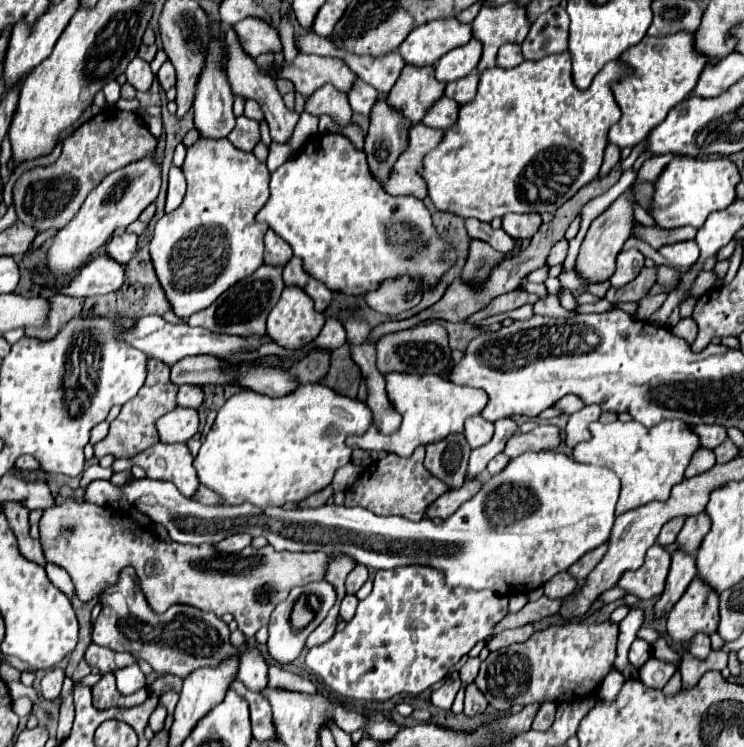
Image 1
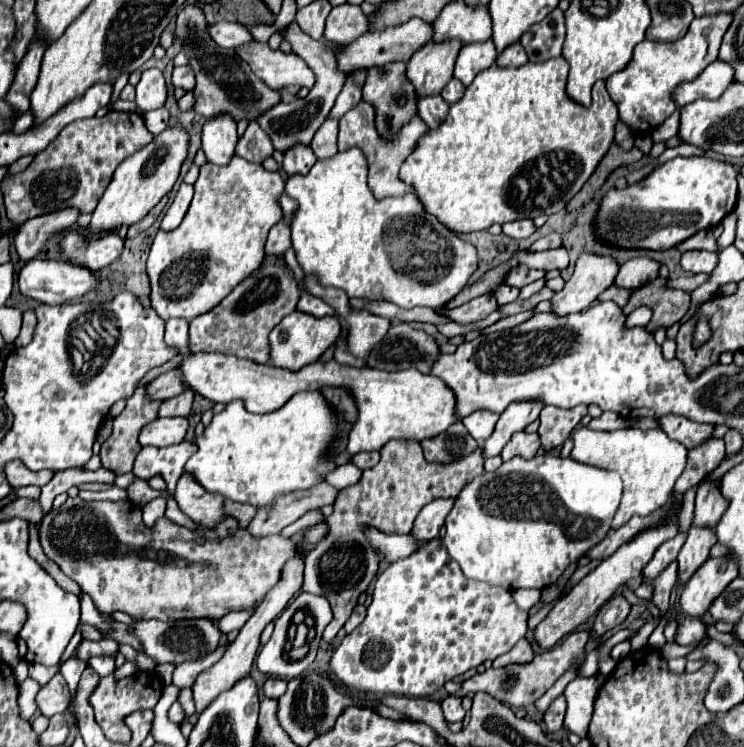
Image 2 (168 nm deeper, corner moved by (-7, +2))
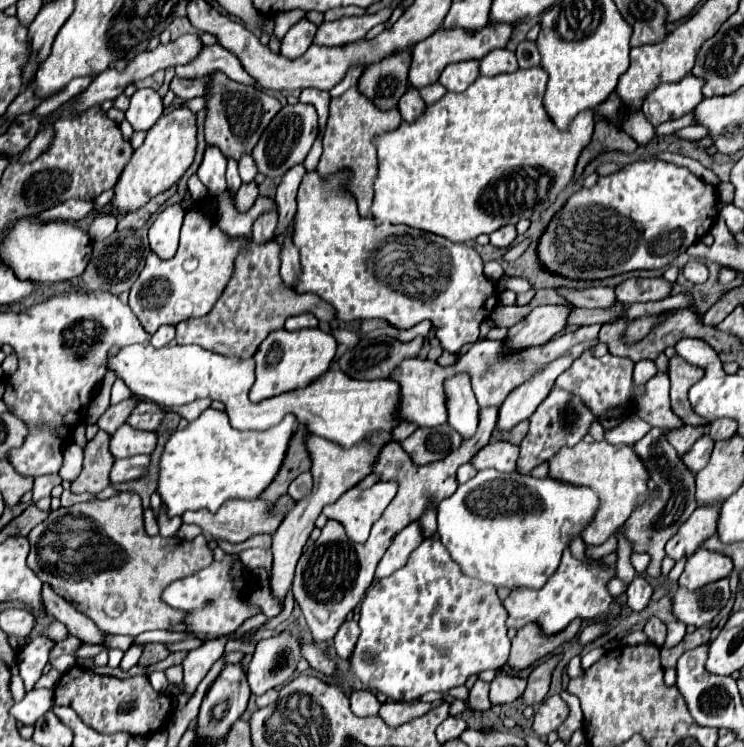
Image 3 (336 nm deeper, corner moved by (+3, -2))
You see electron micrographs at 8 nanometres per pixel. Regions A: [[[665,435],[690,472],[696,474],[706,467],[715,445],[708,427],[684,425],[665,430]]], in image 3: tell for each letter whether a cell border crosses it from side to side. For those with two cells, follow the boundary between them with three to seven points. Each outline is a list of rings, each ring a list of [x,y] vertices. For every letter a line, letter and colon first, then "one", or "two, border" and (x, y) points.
A: two, border (707, 432), (693, 444), (681, 457)

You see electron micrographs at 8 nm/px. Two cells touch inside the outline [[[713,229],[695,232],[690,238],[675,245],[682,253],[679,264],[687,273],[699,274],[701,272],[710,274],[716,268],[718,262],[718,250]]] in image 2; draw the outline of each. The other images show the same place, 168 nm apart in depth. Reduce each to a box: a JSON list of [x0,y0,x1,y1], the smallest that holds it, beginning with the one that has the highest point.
[[675,229,718,252],[679,250,718,274]]

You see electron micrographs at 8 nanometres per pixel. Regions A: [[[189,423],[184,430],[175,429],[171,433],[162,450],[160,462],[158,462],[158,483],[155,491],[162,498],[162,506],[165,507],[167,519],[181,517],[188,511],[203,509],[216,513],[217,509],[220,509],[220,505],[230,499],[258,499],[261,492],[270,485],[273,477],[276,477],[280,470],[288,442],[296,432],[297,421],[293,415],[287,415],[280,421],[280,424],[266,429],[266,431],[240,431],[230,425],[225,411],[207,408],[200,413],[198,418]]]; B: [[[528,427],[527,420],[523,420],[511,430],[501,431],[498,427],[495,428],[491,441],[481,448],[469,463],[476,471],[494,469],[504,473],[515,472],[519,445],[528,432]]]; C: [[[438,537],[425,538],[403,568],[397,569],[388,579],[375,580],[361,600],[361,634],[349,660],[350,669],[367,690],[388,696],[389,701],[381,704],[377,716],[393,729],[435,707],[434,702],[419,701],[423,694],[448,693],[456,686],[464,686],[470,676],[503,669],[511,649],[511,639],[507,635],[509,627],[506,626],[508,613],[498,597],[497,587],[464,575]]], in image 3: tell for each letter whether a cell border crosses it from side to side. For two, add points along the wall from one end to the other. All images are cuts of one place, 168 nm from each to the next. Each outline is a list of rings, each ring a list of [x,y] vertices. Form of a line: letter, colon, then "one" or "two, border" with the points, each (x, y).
A: one
B: two, border (491, 441), (504, 440), (518, 445)
C: two, border (418, 700), (404, 702), (389, 701)

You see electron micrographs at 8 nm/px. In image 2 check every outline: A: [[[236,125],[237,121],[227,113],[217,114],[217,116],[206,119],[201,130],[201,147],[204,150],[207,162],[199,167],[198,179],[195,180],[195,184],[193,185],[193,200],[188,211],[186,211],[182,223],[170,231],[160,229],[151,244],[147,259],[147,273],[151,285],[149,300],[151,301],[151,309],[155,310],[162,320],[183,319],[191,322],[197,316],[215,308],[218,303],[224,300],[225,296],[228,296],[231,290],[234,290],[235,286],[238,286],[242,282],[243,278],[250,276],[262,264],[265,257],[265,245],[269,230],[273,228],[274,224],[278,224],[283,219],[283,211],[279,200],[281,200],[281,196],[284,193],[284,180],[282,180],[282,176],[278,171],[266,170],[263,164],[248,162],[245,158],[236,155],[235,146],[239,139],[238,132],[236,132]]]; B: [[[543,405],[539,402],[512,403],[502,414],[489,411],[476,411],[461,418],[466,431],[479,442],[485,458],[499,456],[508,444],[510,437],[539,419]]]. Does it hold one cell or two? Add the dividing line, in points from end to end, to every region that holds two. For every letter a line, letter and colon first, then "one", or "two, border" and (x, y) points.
A: two, border (235, 153), (225, 164), (207, 161)
B: two, border (499, 415), (492, 433), (480, 446)

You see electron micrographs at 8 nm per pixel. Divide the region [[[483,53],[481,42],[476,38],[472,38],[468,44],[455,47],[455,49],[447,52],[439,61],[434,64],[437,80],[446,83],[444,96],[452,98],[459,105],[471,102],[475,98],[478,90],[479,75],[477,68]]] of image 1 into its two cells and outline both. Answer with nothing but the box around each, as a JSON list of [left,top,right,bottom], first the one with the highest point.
[[434,38,482,83],[444,70,479,105]]

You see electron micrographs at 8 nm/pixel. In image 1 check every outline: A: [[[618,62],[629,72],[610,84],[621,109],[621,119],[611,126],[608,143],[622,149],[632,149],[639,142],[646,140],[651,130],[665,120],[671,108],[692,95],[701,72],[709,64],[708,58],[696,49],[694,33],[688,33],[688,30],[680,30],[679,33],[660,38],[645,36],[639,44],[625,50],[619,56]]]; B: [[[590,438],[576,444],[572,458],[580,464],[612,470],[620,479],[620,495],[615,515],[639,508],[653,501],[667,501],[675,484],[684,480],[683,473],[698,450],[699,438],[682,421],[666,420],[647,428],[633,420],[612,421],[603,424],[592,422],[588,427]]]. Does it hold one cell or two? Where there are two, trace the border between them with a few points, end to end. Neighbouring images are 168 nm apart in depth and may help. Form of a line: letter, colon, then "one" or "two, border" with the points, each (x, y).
A: one
B: one

